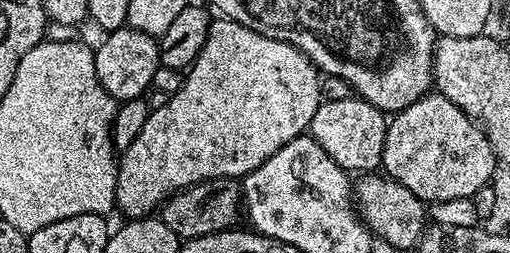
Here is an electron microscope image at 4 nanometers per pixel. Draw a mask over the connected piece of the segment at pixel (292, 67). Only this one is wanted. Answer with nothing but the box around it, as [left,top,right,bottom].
[115,16,323,220]

